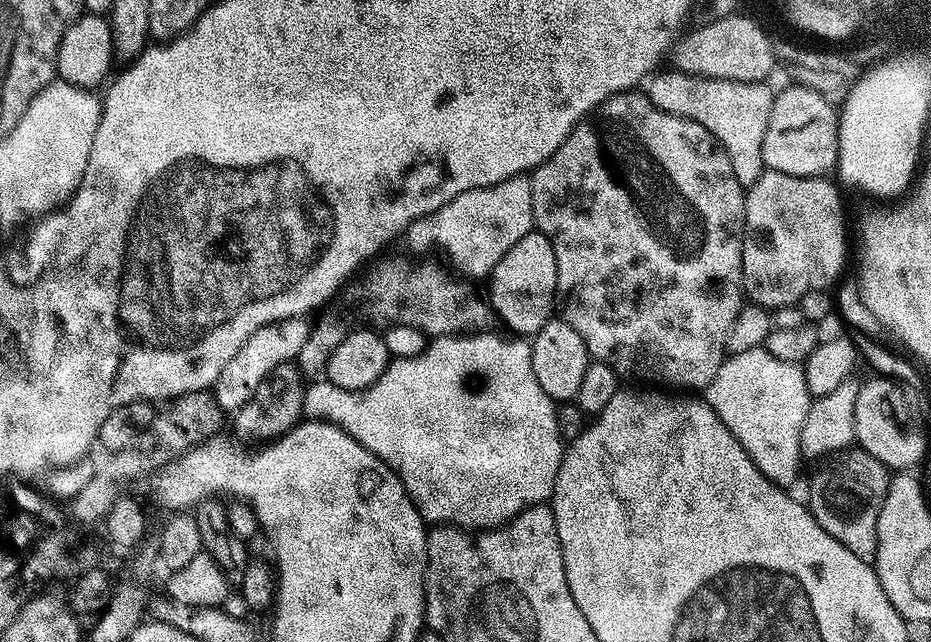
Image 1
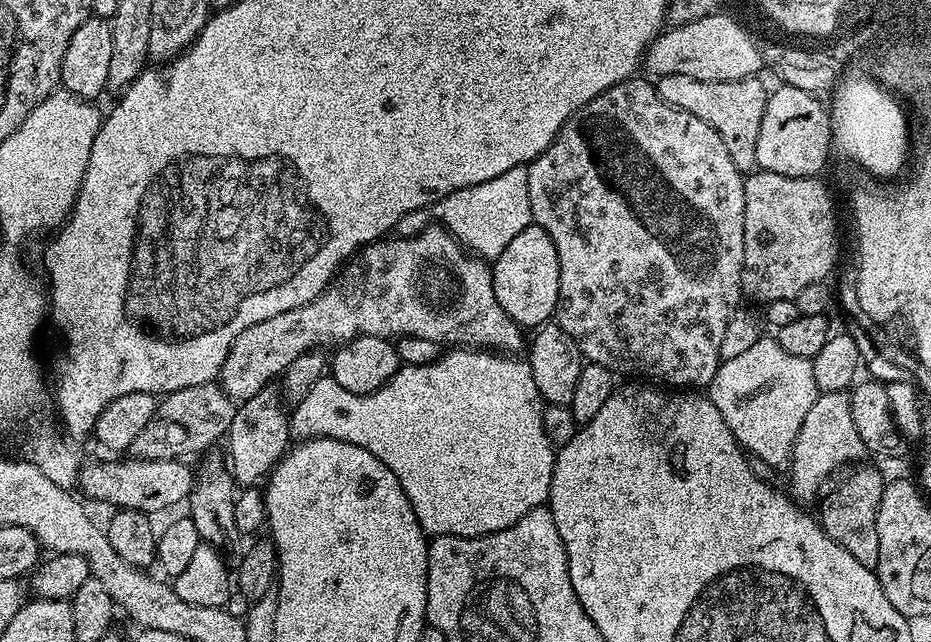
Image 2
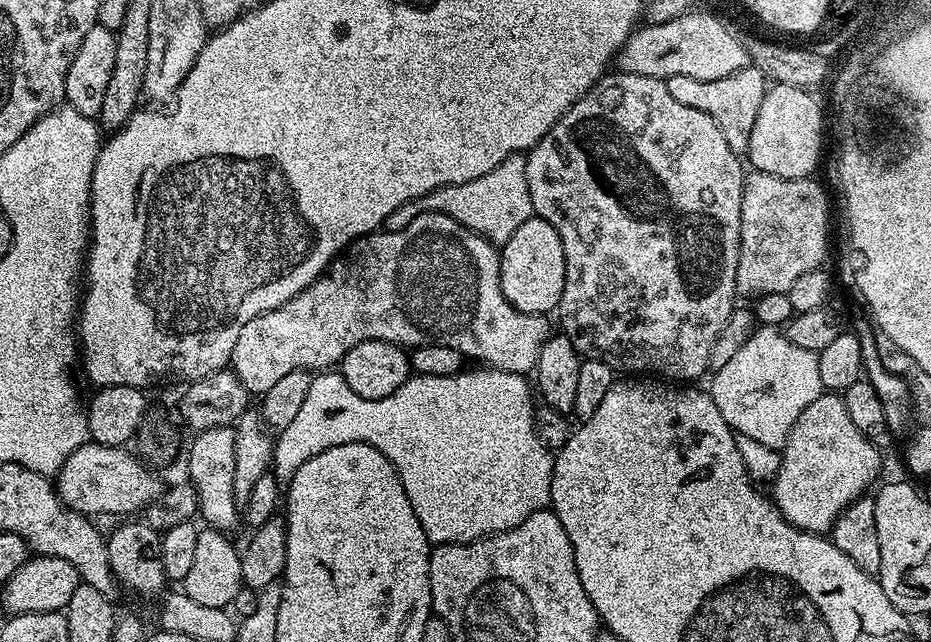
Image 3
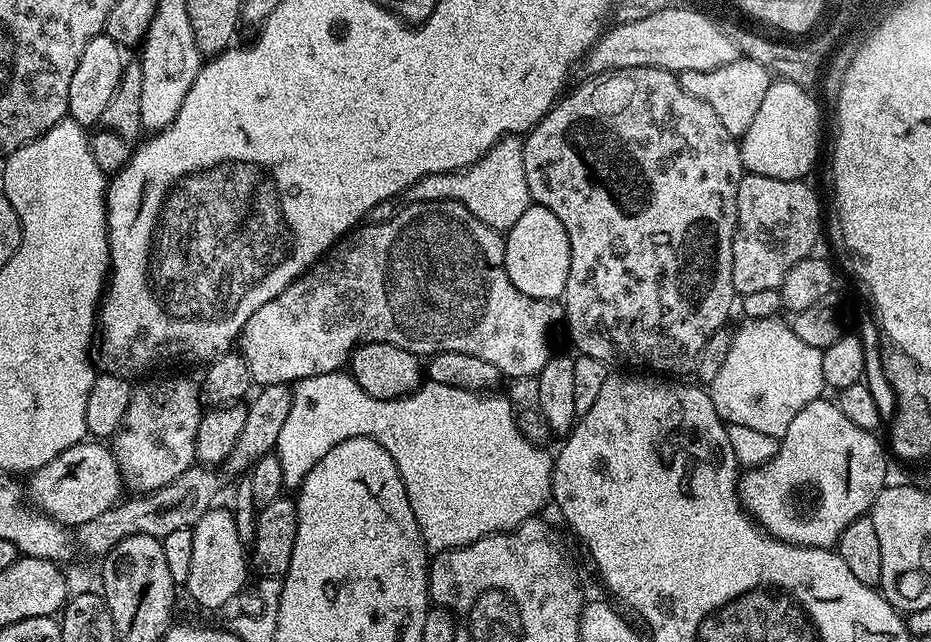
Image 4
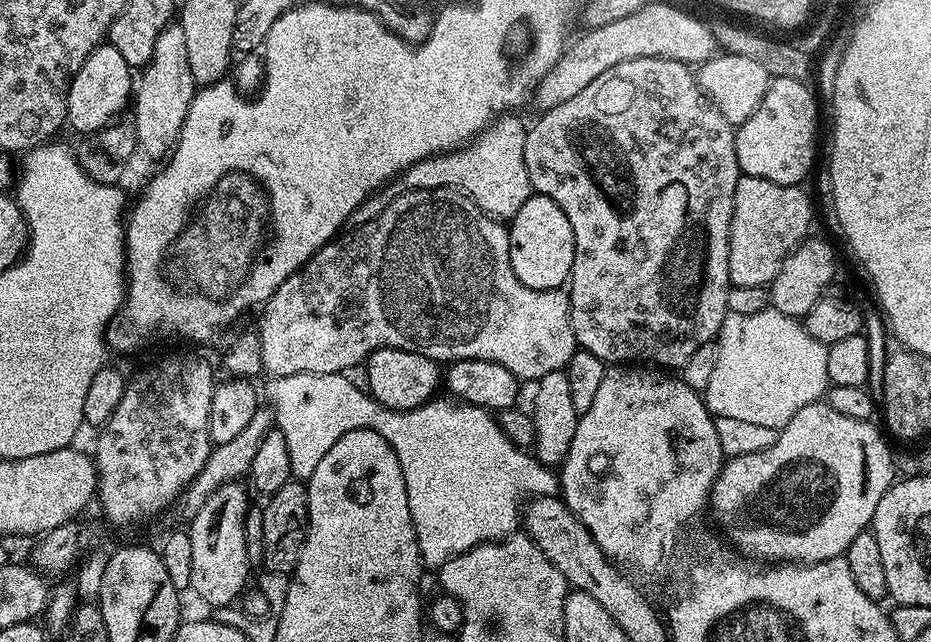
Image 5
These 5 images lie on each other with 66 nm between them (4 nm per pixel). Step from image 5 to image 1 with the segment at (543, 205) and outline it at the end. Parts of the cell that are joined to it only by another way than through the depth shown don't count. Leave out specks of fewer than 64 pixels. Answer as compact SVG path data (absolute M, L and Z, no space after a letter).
M527 232L494 266L487 281L487 299L497 321L500 320L509 328L509 333L520 338L531 338L546 321L553 319L556 302L556 283L558 282L558 266L554 262L554 246L540 232Z

